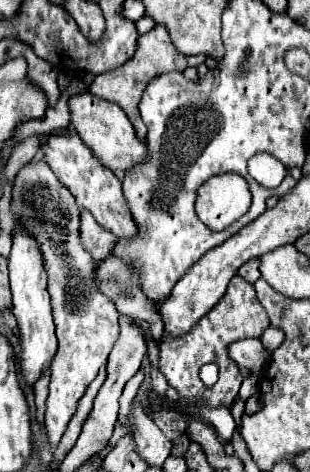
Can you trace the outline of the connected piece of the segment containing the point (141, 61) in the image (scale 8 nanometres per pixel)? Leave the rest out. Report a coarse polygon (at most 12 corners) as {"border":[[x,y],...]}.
{"border":[[156,25],[132,59],[98,75],[90,93],[128,115],[140,139],[138,103],[160,73],[196,67],[204,55],[182,55]]}

